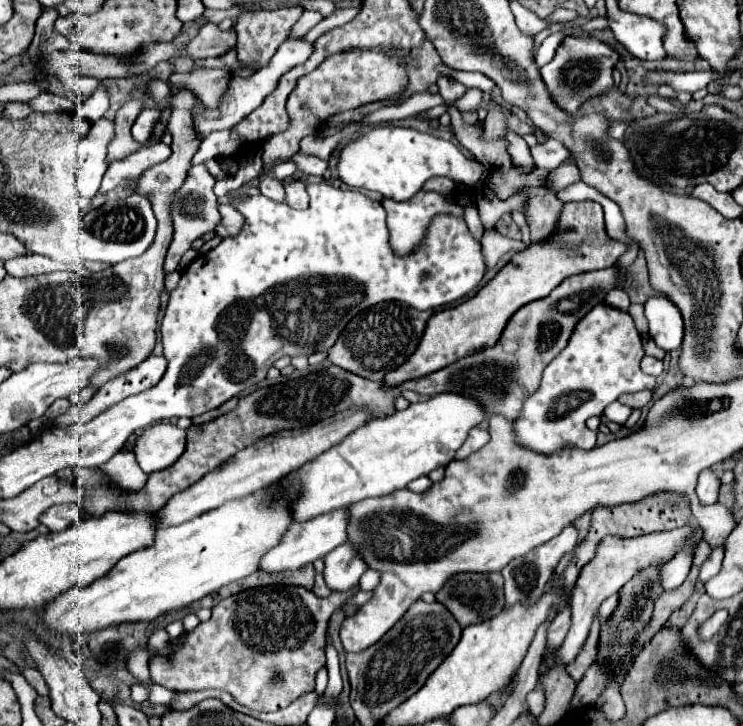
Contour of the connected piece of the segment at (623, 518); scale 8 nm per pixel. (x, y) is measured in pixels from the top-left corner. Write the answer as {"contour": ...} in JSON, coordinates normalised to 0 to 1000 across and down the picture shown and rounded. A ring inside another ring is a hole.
{"contour":[[[882,680],[876,686],[868,686],[863,691],[855,694],[833,694],[833,697],[822,697],[822,700],[801,700],[795,708],[795,725],[790,738],[785,741],[785,747],[774,755],[774,763],[766,774],[766,780],[758,788],[758,802],[760,810],[766,813],[766,807],[771,807],[782,791],[782,782],[801,766],[801,758],[806,752],[806,747],[814,738],[833,738],[833,741],[855,741],[855,738],[865,738],[865,736],[876,736],[876,733],[890,733],[890,730],[906,730],[914,725],[922,725],[930,719],[930,702],[927,702],[927,689],[917,680]]]}

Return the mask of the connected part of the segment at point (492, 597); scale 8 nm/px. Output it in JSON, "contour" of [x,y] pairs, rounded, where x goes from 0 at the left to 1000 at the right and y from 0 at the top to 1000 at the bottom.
{"contour":[[[626,788],[626,791],[615,791],[615,793],[604,796],[604,802],[599,802],[599,807],[591,815],[585,815],[585,824],[599,837],[604,837],[604,843],[615,851],[615,857],[623,865],[631,862],[631,860],[639,860],[639,857],[658,854],[658,851],[669,848],[677,840],[677,835],[680,835],[674,788],[661,788],[661,791]]]}

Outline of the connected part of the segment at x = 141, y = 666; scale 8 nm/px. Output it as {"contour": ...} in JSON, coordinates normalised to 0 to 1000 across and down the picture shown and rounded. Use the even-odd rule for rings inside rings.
{"contour":[[[184,895],[184,901],[174,904],[174,926],[184,934],[198,939],[201,937],[201,898],[198,895]]]}

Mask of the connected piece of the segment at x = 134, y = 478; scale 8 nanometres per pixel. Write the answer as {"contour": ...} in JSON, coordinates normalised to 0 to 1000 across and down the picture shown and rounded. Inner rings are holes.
{"contour":[[[163,620],[147,636],[141,636],[141,642],[136,642],[136,645],[147,653],[149,664],[157,672],[163,672],[166,678],[182,678],[195,669],[198,653],[187,645],[179,623]]]}

